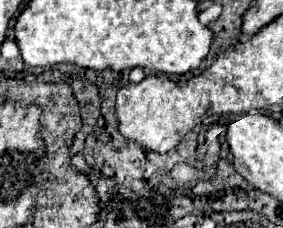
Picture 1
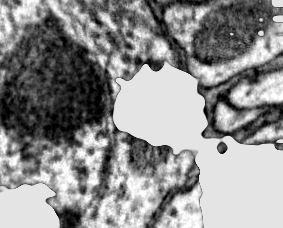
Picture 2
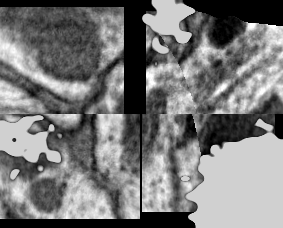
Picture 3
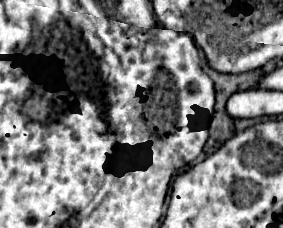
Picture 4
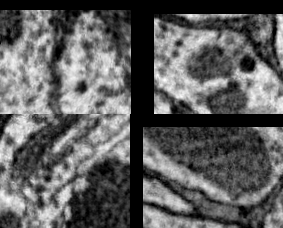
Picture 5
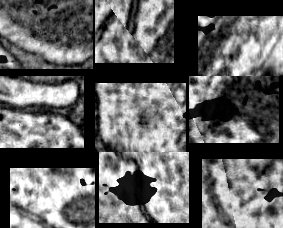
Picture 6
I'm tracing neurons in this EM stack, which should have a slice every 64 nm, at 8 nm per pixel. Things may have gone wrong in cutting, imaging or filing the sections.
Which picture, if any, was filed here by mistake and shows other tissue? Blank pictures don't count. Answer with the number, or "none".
1

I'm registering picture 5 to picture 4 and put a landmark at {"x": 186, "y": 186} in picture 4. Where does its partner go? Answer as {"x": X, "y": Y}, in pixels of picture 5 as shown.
{"x": 280, "y": 103}

